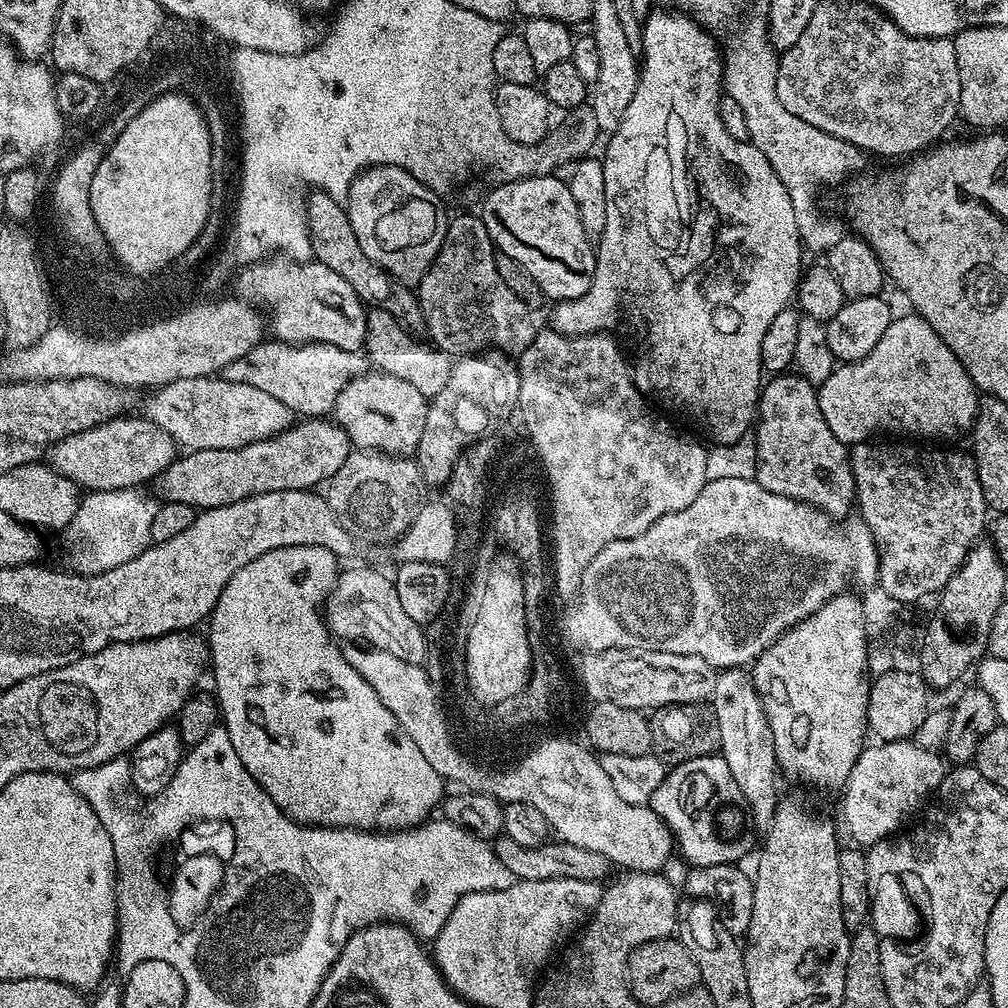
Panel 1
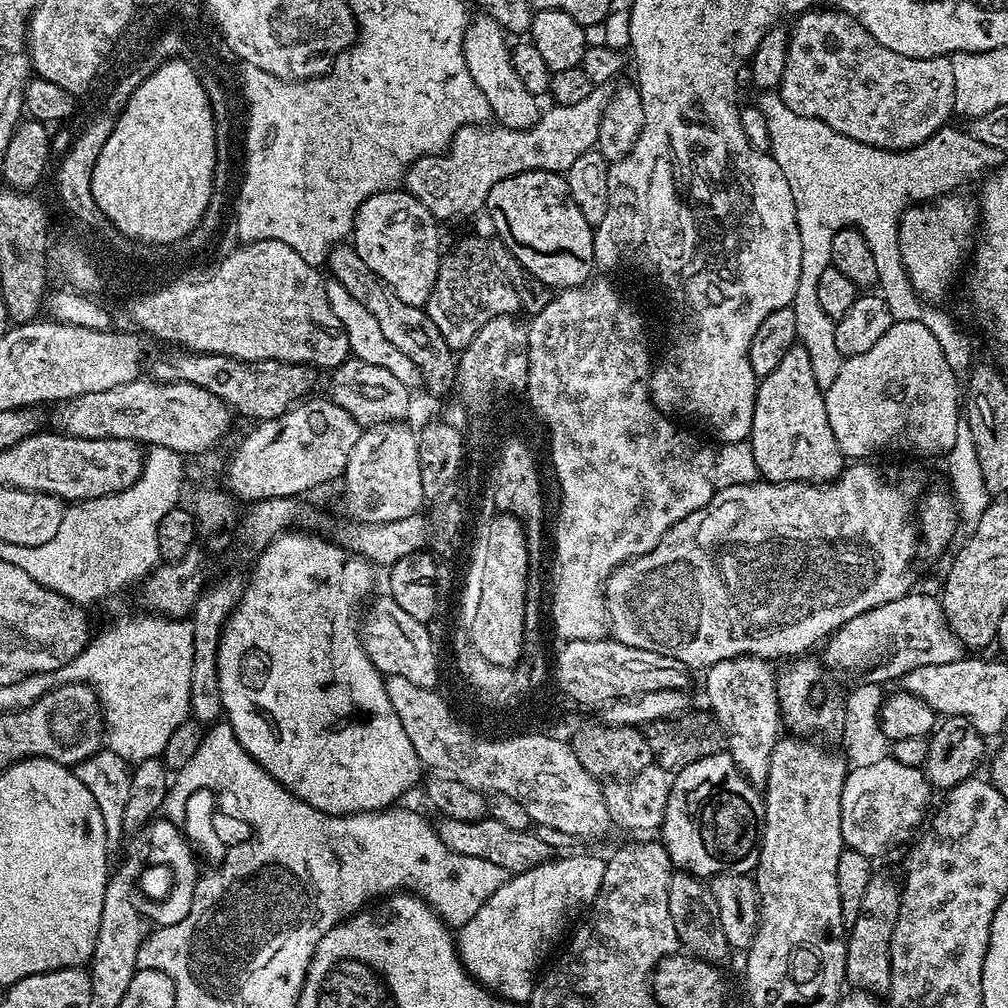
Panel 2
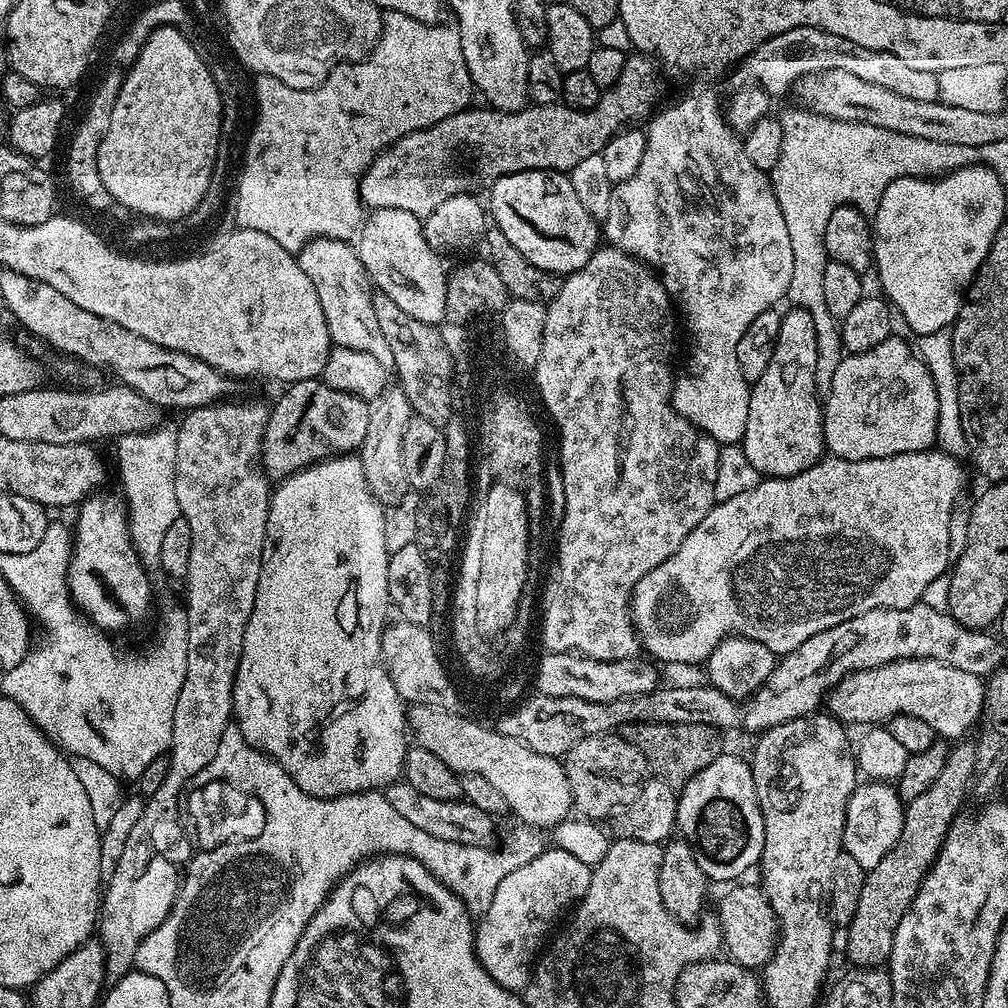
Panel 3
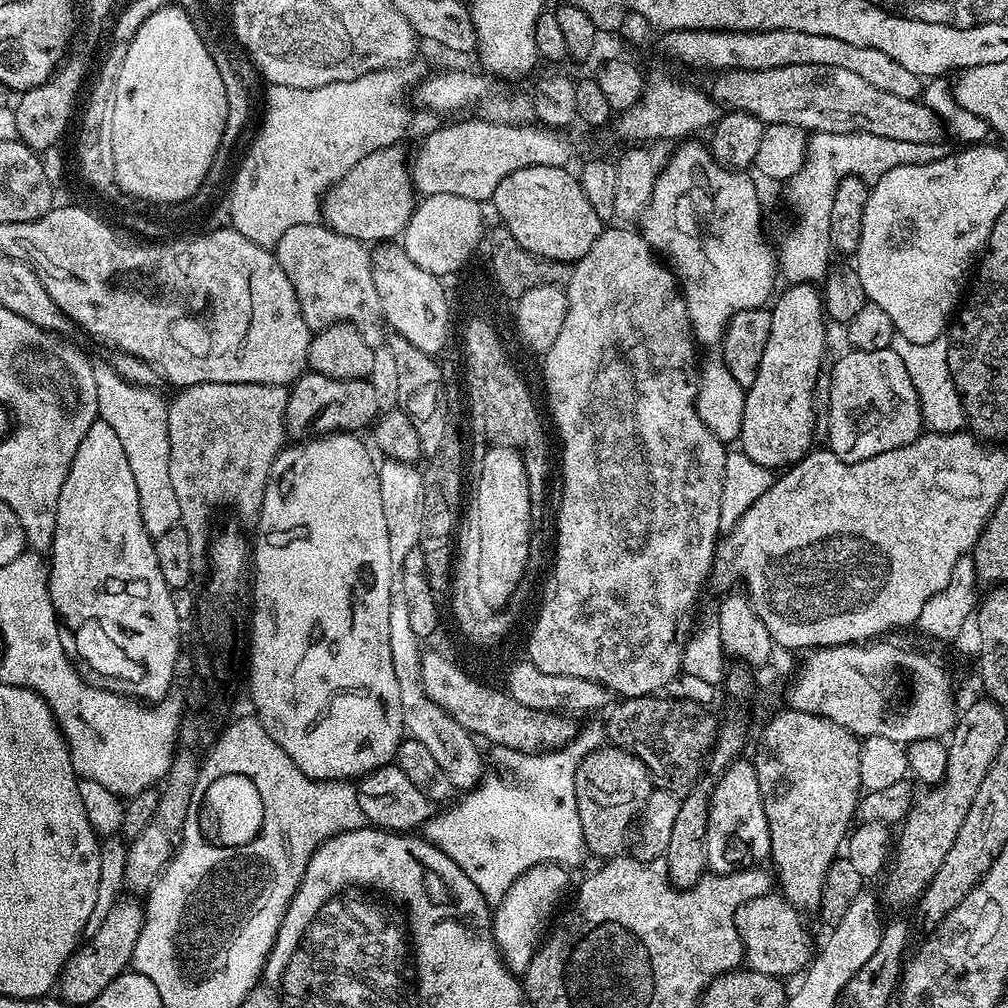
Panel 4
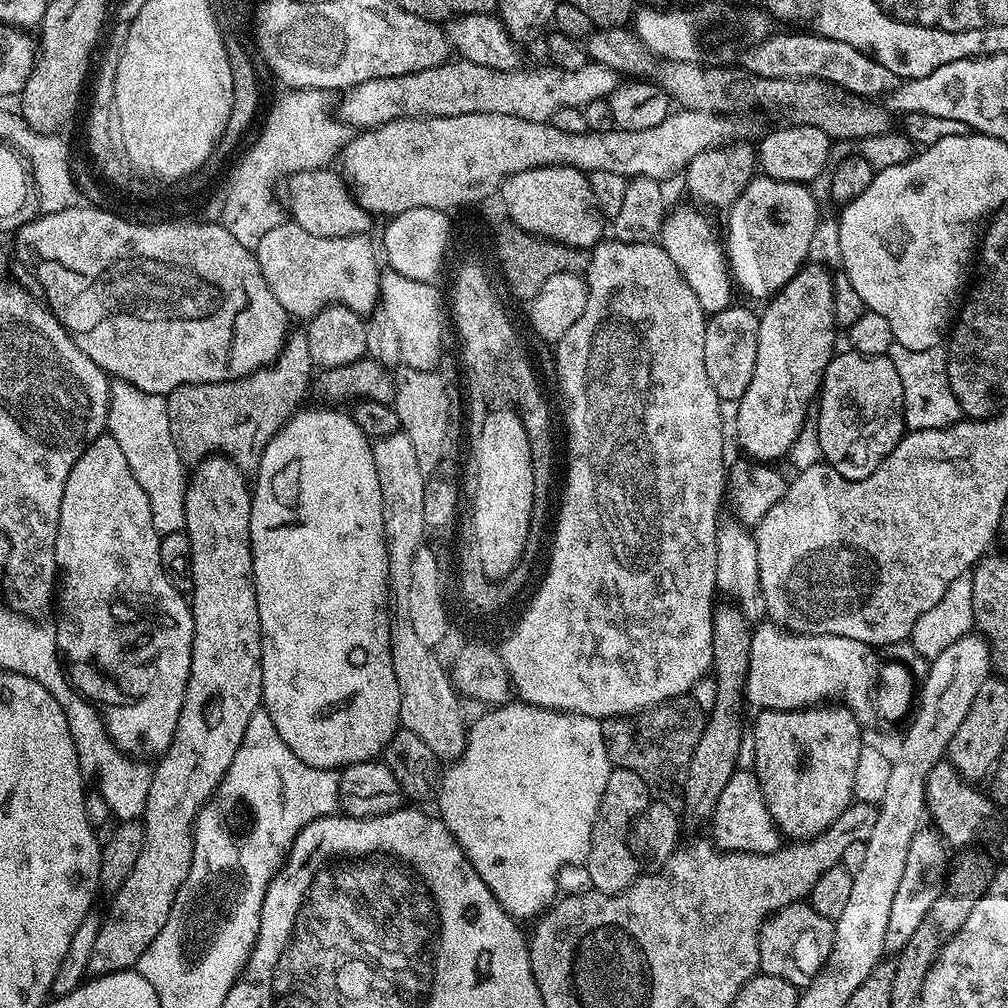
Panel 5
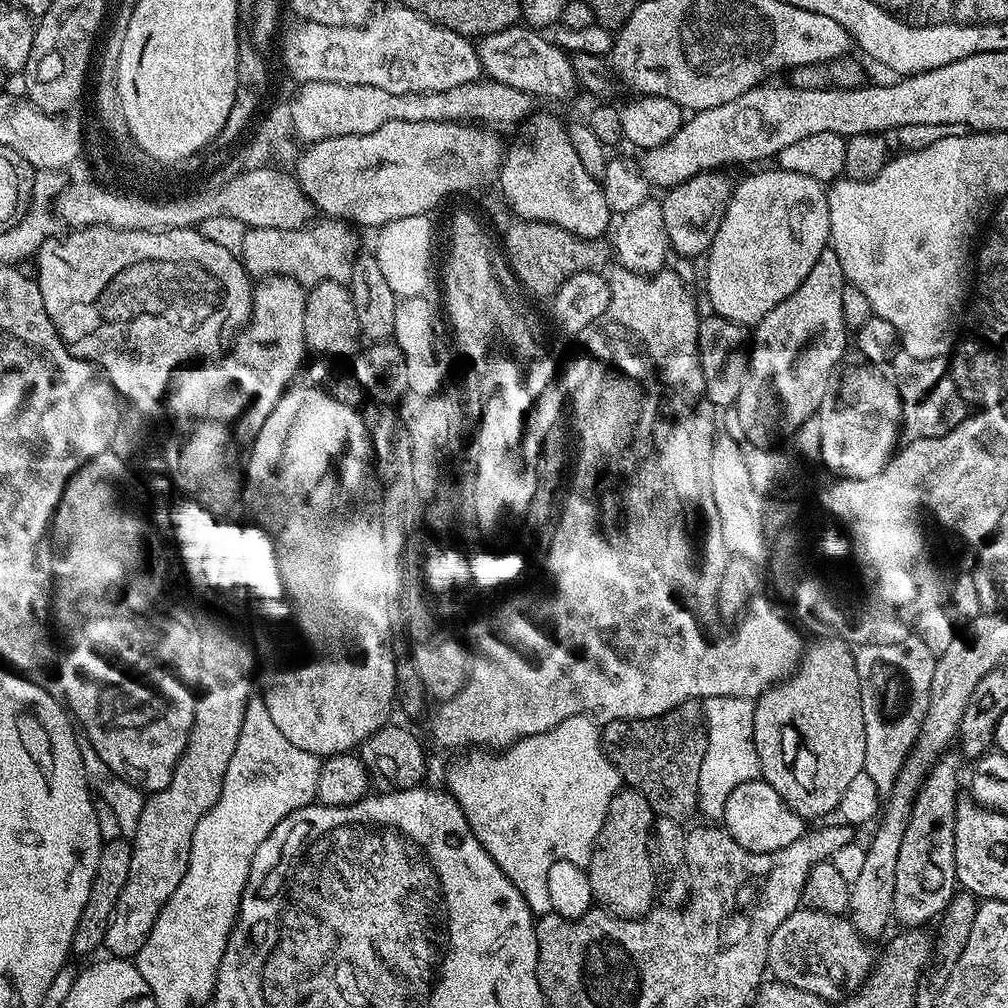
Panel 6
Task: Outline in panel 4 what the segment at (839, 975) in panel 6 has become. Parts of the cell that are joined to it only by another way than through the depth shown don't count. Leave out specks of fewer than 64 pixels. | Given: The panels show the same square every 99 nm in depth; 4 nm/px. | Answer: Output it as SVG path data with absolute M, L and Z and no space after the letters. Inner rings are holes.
M779 894L759 896L743 904L736 912L736 925L744 947L744 964L758 974L777 978L803 973L812 962L814 944L812 948L800 919L798 909Z

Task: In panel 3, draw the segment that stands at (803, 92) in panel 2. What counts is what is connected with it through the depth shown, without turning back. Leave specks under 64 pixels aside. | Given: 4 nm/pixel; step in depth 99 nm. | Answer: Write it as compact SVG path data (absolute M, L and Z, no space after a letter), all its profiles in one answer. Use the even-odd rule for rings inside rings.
M810 27L791 28L762 42L762 46L758 46L749 56L744 57L731 73L732 88L743 89L753 84L767 91L772 98L778 98L787 92L789 95L803 76L822 70L847 70L858 78L866 78L866 82L874 82L874 86L886 86L886 90L894 90L894 94L902 94L905 98L918 98L918 102L939 100L942 96L942 80L937 73L913 70L912 67L906 66L906 62L902 62L902 58L894 54L870 50L838 34Z

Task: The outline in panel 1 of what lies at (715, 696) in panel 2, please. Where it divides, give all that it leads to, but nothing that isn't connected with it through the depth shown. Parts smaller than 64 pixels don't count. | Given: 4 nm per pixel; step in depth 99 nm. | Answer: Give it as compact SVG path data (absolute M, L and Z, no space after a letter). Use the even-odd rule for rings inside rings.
M743 667L723 669L714 682L710 703L718 718L719 755L723 756L726 766L730 766L730 774L734 774L738 790L742 790L742 798L751 823L757 829L760 827L760 830L766 830L772 824L778 803L778 769L774 754L774 738L770 734L764 707L758 698L751 675Z

